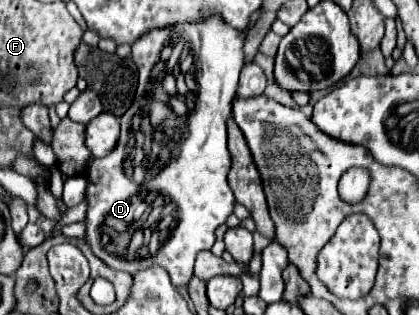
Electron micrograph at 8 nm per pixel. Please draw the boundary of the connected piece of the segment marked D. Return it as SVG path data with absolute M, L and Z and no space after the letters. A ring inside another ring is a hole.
M213 16L213 18L209 18L201 24L197 22L197 24L171 26L171 28L163 28L163 30L151 30L149 34L145 34L143 38L139 38L133 44L133 62L137 64L137 72L139 72L139 86L137 86L137 92L135 92L135 100L119 120L121 122L121 136L119 136L117 146L113 148L113 152L109 156L95 158L89 166L89 172L87 172L87 200L89 200L87 242L93 248L93 252L107 266L133 274L133 272L139 272L141 268L157 264L157 266L165 268L169 272L169 278L171 278L173 286L183 286L183 284L189 284L189 280L193 278L195 256L201 250L211 250L211 246L215 242L215 228L225 222L225 218L233 212L233 204L235 204L233 192L227 186L227 174L229 174L229 166L231 166L231 156L229 156L229 150L227 150L227 120L231 118L231 104L233 104L233 98L235 98L239 72L243 68L243 50L241 50L243 40L245 40L245 36L239 30L227 26L223 20ZM165 76L177 78L177 92L175 94L167 94L165 90L161 90L161 80Z

